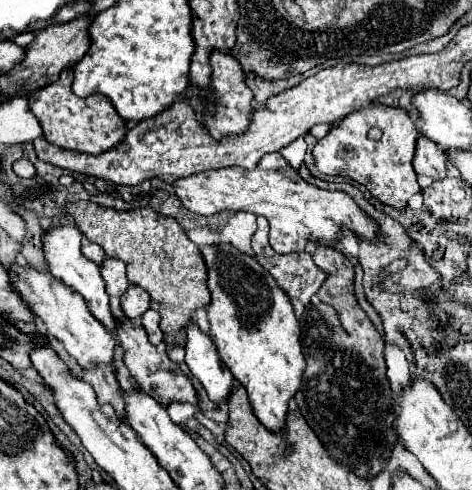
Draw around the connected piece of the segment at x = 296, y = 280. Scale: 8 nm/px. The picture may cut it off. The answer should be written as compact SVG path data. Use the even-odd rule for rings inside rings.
M257 217L257 231L255 231L253 243L251 243L253 251L257 255L257 261L273 275L273 279L277 281L277 285L281 285L289 297L295 297L295 299L299 299L299 301L303 301L307 305L311 301L311 297L319 291L319 287L323 285L323 281L325 281L327 275L313 263L313 259L311 259L309 253L289 253L289 255L275 253L271 249L271 245L269 245L267 235L269 235L269 223L267 223L267 219L265 217Z

